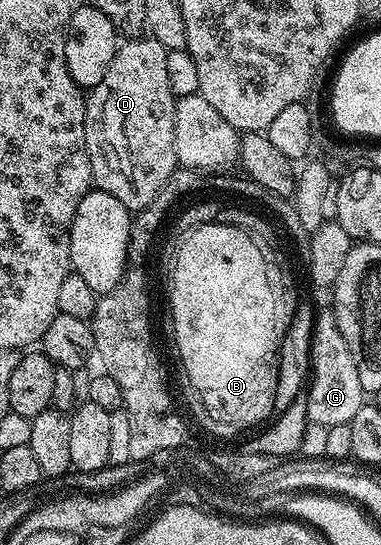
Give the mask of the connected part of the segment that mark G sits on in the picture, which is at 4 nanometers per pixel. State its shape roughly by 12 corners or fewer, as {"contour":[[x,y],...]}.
{"contour":[[334,308],[316,312],[308,422],[350,424],[365,403]]}

